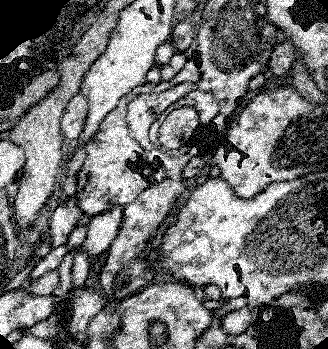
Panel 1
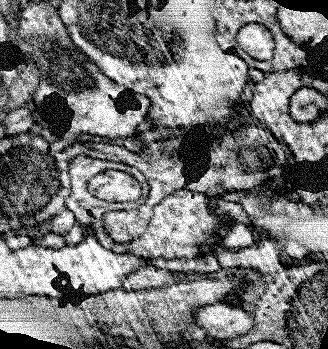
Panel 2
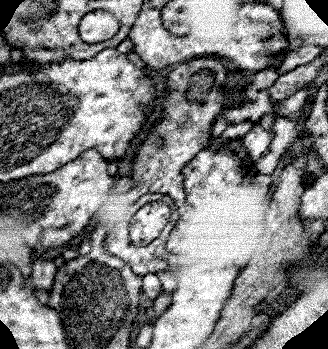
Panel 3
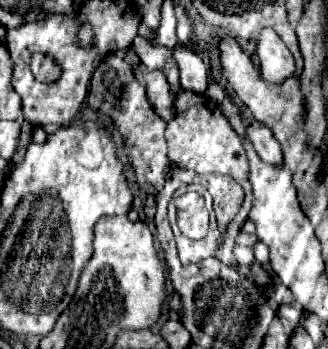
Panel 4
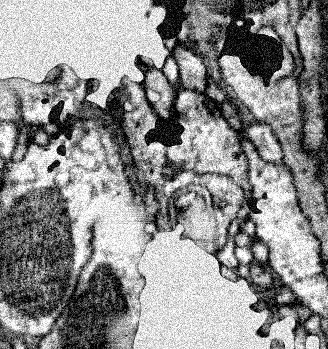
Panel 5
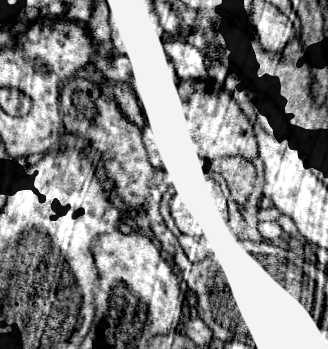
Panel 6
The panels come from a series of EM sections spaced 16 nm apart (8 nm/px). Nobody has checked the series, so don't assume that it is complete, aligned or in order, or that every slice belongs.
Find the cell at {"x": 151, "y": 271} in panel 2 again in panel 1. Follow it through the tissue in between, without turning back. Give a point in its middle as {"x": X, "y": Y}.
{"x": 72, "y": 120}

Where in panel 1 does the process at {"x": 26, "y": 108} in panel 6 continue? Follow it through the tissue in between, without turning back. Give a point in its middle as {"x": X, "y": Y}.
{"x": 159, "y": 330}

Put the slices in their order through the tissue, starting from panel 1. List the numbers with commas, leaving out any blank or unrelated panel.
1, 5, 4, 6, 3, 2

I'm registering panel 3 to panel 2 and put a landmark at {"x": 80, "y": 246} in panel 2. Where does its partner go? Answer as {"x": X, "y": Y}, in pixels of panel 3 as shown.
{"x": 181, "y": 284}

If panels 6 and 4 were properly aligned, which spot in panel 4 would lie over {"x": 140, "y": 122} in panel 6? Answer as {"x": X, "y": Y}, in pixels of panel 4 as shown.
{"x": 167, "y": 115}

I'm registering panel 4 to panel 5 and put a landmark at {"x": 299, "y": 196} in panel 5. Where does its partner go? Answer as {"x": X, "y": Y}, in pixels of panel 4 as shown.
{"x": 299, "y": 196}

